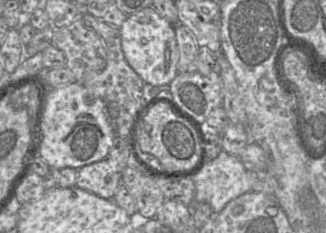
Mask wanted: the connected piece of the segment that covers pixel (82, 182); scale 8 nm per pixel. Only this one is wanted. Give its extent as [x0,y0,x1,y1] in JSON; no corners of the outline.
[76,159,121,199]

